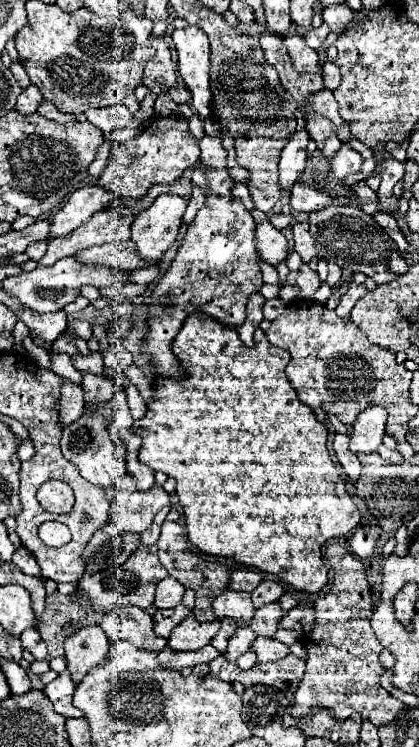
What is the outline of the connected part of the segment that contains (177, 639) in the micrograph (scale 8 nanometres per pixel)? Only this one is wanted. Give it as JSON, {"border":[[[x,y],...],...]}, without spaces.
{"border":[[[189,615],[181,625],[177,625],[171,631],[167,643],[175,651],[197,651],[209,645],[209,641],[213,639],[213,635],[217,635],[217,631],[219,631],[219,621],[201,623],[195,619],[195,615]]]}

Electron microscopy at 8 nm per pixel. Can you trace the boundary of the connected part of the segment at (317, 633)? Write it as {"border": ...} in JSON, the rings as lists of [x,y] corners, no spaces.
{"border":[[[330,544],[325,549],[327,565],[331,567],[331,583],[327,595],[315,601],[317,623],[305,643],[309,651],[307,671],[295,693],[291,715],[293,719],[301,719],[311,711],[331,711],[331,715],[341,721],[351,713],[359,713],[375,727],[381,727],[403,711],[403,703],[381,689],[385,667],[379,663],[383,647],[369,623],[373,615],[371,585],[361,559],[343,551],[347,549],[339,544]]]}

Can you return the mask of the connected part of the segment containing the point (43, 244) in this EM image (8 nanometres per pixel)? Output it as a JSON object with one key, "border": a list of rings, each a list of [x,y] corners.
{"border":[[[37,241],[37,243],[29,245],[25,253],[29,255],[29,259],[35,259],[35,261],[39,261],[39,259],[45,255],[45,251],[47,251],[47,241]]]}

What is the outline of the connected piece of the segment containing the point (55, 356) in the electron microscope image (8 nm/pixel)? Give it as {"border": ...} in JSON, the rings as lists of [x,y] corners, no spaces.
{"border":[[[51,351],[49,357],[51,357],[51,371],[53,373],[57,373],[57,375],[69,379],[69,381],[75,381],[77,385],[81,385],[83,375],[79,371],[75,371],[75,367],[71,363],[71,357],[67,353],[53,353]]]}

